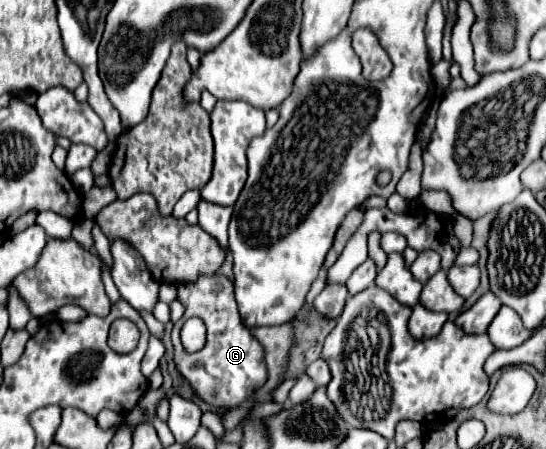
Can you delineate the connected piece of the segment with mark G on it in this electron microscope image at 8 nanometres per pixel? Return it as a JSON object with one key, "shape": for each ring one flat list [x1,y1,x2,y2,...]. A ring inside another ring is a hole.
{"shape":[[201,275,193,283,177,283,175,287,177,301,185,305,183,317,173,325,171,331,175,367,189,381,193,393,201,401,217,409,235,409,267,381,265,347,251,335,249,329,245,329,237,311,233,283,225,275],[191,317,199,317,207,325,207,343,197,353,187,353,179,339,181,325]]}

